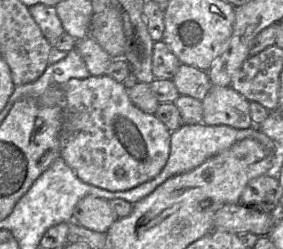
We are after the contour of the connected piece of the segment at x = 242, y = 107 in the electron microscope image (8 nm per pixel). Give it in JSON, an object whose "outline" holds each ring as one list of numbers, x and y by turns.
{"outline":[[212,85,201,102,205,125,226,125,236,129,253,126,250,102,230,86]]}

